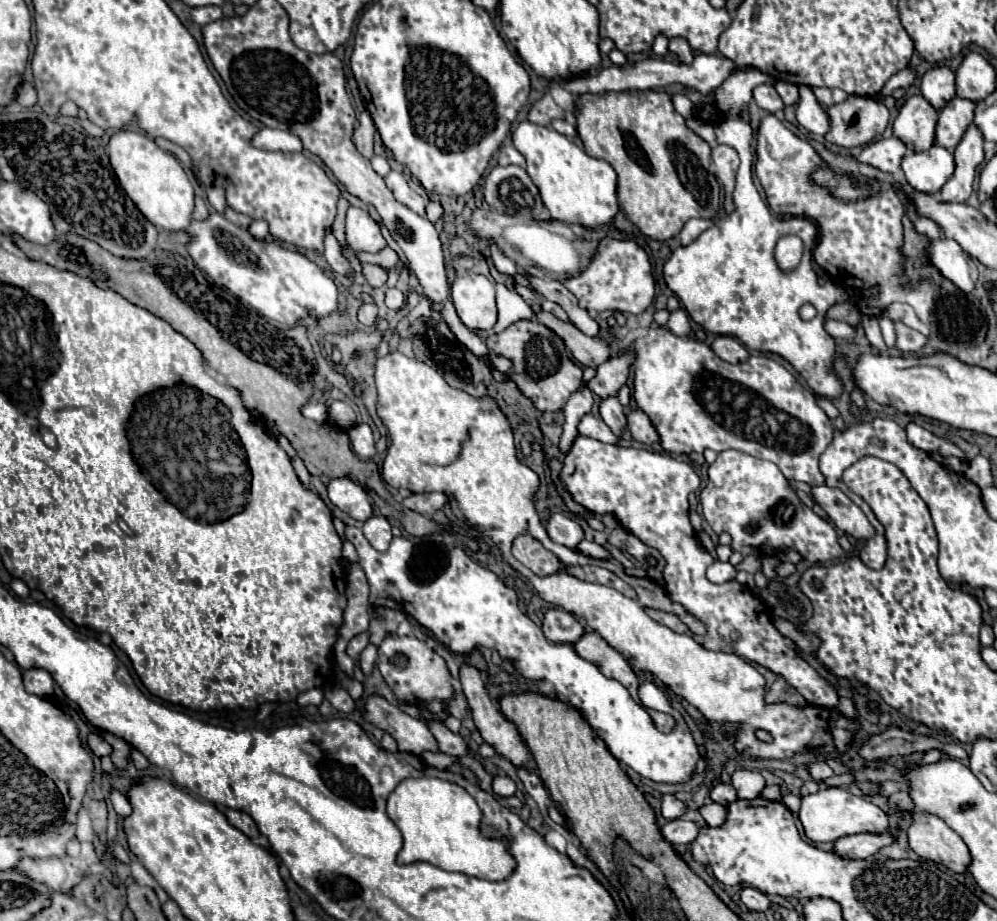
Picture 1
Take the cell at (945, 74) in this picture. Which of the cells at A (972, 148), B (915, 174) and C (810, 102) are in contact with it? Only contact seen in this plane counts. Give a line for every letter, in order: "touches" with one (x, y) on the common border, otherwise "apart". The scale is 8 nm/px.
A: apart
B: apart
C: apart

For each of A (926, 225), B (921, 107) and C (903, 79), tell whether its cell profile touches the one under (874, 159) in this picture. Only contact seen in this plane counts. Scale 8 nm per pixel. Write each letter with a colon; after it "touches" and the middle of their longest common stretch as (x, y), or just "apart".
A: apart
B: touches (901, 141)
C: apart

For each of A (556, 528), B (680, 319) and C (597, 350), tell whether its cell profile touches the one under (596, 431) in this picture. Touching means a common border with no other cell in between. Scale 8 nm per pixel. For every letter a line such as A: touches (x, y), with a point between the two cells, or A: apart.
A: apart
B: apart
C: apart

